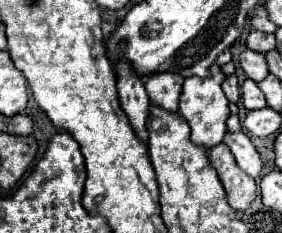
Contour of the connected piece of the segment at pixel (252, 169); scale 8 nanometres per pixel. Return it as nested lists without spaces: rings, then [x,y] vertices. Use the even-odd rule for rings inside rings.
[[[228,131],[224,135],[224,143],[232,151],[232,155],[234,155],[234,159],[236,159],[236,163],[238,163],[240,169],[244,169],[252,177],[258,177],[260,175],[262,161],[260,161],[260,155],[258,155],[256,147],[246,137],[246,133],[242,133],[242,131],[232,133],[232,131]]]

